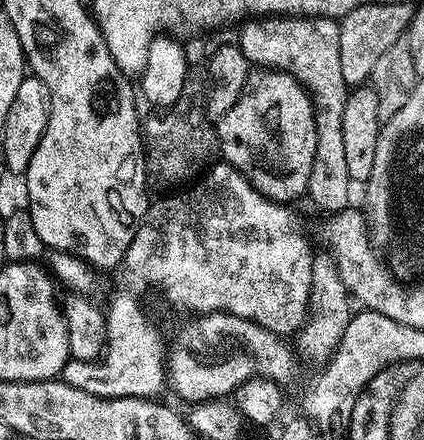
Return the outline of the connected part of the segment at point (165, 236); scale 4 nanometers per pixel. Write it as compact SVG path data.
M218 162L213 165L195 183L187 187L185 191L178 190L173 194L163 195L163 200L158 200L149 205L146 209L146 217L142 219L138 226L138 232L132 238L132 242L126 251L124 269L126 273L122 276L122 285L114 292L114 297L110 300L110 312L108 308L108 327L106 329L106 343L96 360L67 360L66 365L62 367L60 373L61 380L68 386L76 386L76 390L84 390L93 396L112 396L114 399L120 398L151 398L161 397L162 387L165 389L168 384L168 340L162 337L162 332L158 329L158 324L142 309L142 295L149 288L155 288L156 291L162 292L162 296L174 308L179 308L182 312L194 312L192 314L205 314L208 312L226 312L230 316L239 316L245 320L256 322L262 328L267 328L270 332L278 333L279 337L286 338L297 333L298 329L305 324L310 314L310 291L312 290L312 258L315 249L310 248L310 240L306 237L306 232L302 229L302 220L293 212L293 207L285 204L279 204L277 200L269 200L264 194L260 194L252 187L248 181L238 172L225 162Z

